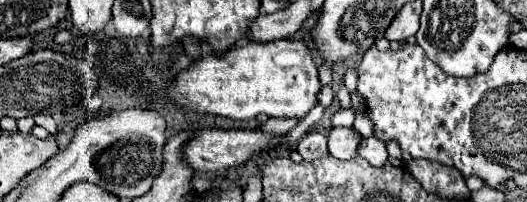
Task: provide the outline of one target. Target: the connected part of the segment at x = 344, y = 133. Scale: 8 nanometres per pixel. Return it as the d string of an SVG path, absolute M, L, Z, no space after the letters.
M332 127L328 137L330 155L336 159L352 159L356 157L360 141L362 141L362 135L352 127Z

